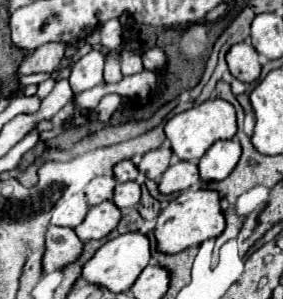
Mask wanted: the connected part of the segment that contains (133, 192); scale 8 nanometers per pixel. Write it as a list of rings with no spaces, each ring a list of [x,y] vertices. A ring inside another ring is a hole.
[[[127,181],[127,183],[117,183],[115,187],[115,205],[119,209],[129,209],[129,207],[137,207],[141,199],[141,185],[135,181]]]

